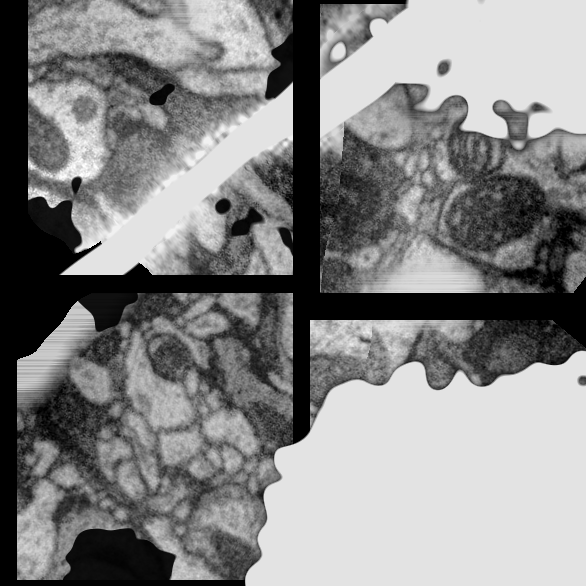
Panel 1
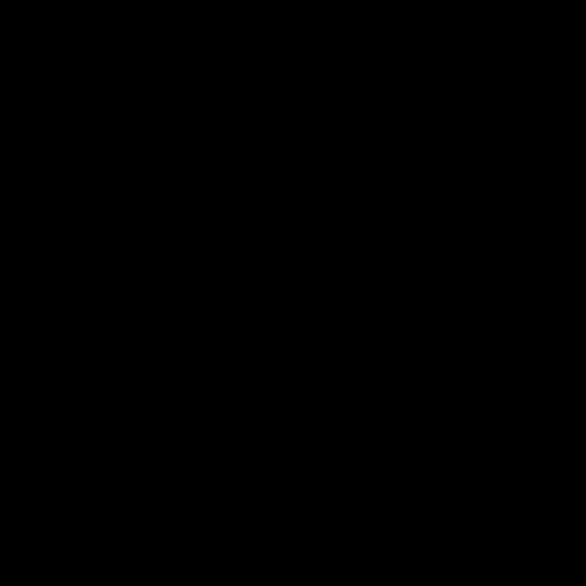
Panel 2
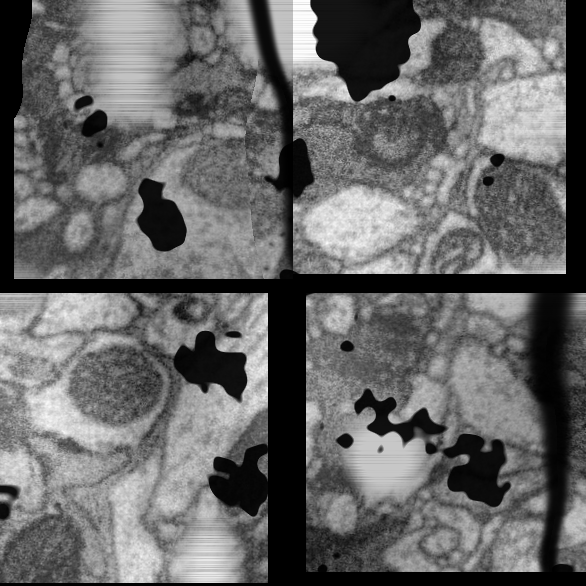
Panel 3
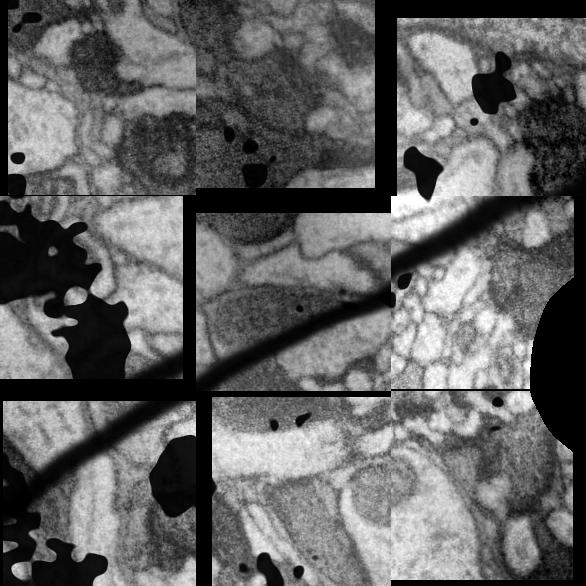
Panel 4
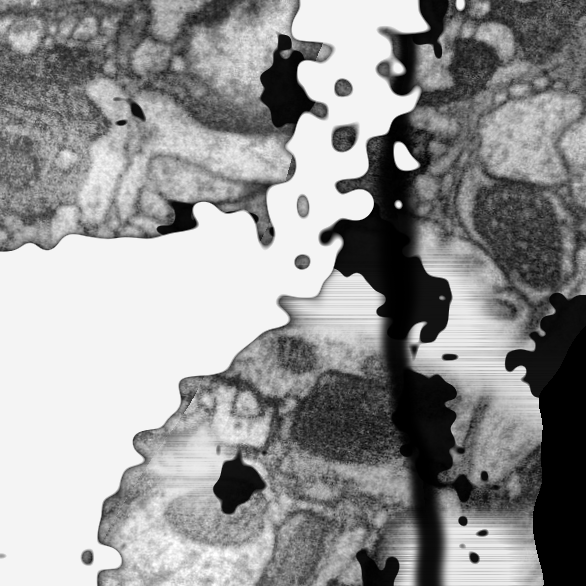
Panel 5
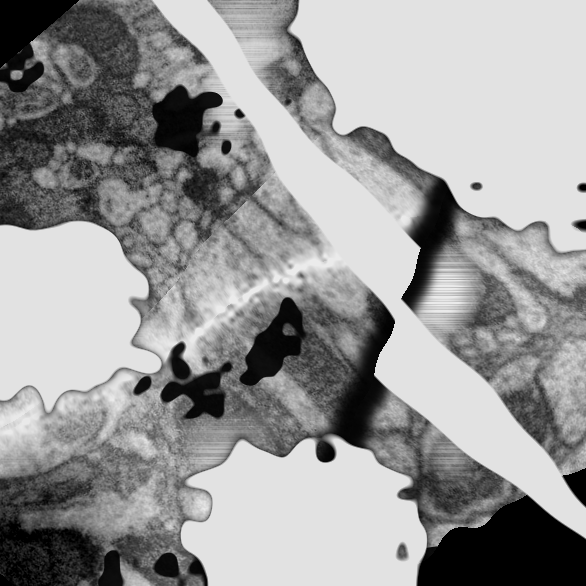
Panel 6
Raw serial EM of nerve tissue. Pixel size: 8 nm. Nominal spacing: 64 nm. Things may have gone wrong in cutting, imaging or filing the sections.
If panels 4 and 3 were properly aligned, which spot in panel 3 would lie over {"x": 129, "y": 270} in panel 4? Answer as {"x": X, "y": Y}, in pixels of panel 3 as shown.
{"x": 408, "y": 260}

